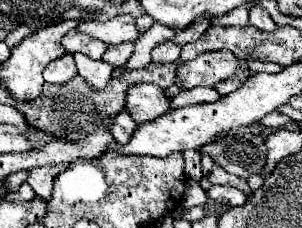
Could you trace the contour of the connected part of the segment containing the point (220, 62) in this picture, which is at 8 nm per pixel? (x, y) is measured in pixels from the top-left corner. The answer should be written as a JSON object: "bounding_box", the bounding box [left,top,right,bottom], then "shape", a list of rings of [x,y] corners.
{"bounding_box":[176,51,238,89],"shape":[[[208,51],[208,53],[200,53],[194,61],[182,63],[182,65],[178,67],[176,85],[178,85],[180,89],[192,89],[192,87],[200,87],[200,85],[214,87],[214,85],[220,83],[220,81],[232,79],[232,77],[236,75],[236,69],[238,69],[238,59],[234,57],[232,51]]]}

